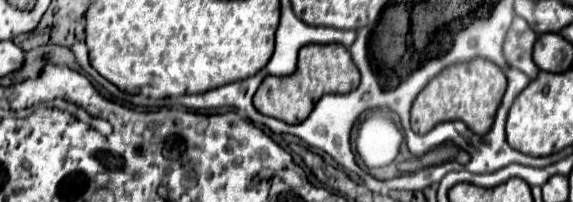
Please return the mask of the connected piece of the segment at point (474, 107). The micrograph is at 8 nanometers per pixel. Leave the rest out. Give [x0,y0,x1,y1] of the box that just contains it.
[411,58,507,134]

